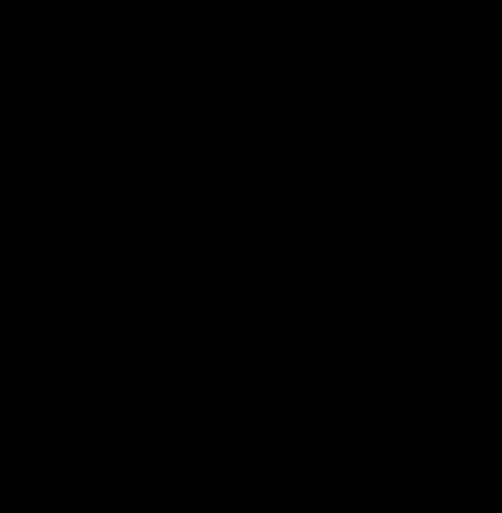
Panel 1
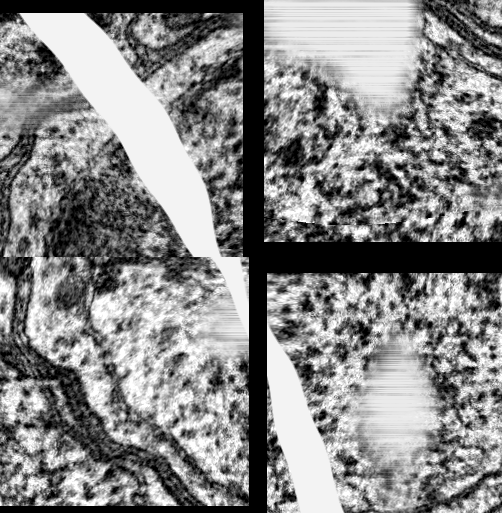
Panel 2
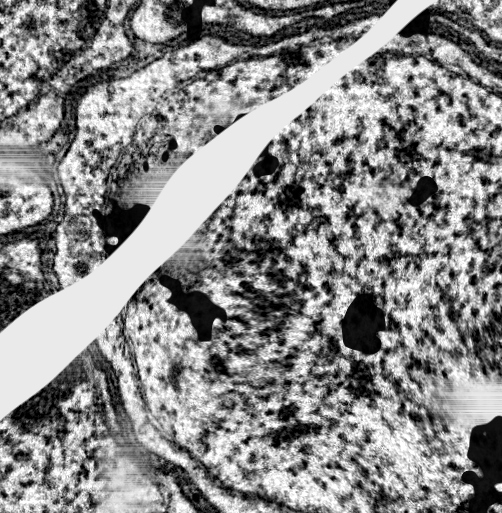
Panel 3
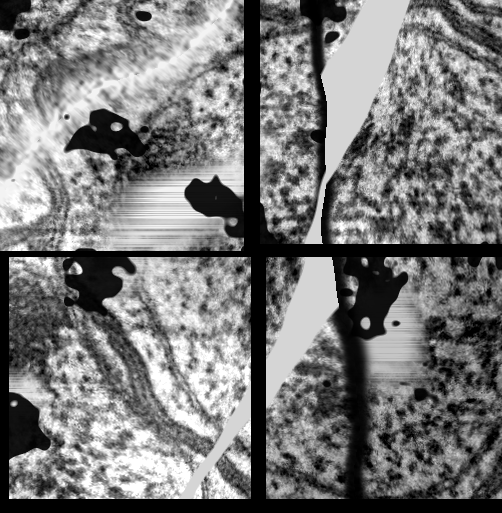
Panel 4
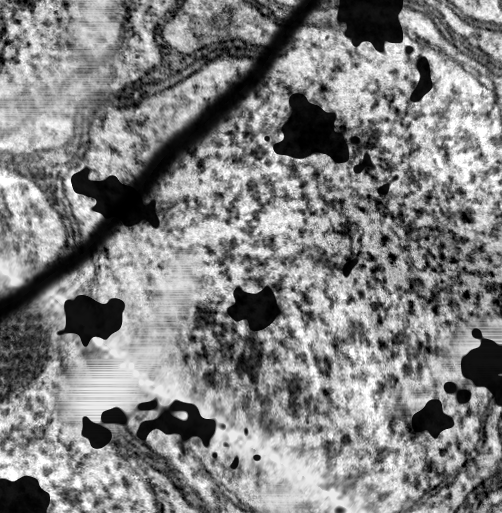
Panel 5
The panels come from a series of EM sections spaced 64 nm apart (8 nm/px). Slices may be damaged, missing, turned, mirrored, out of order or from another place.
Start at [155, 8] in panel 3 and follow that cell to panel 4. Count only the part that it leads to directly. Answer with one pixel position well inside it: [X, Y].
[190, 6]

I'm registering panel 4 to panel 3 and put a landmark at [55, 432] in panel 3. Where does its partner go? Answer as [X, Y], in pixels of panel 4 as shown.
[40, 378]

